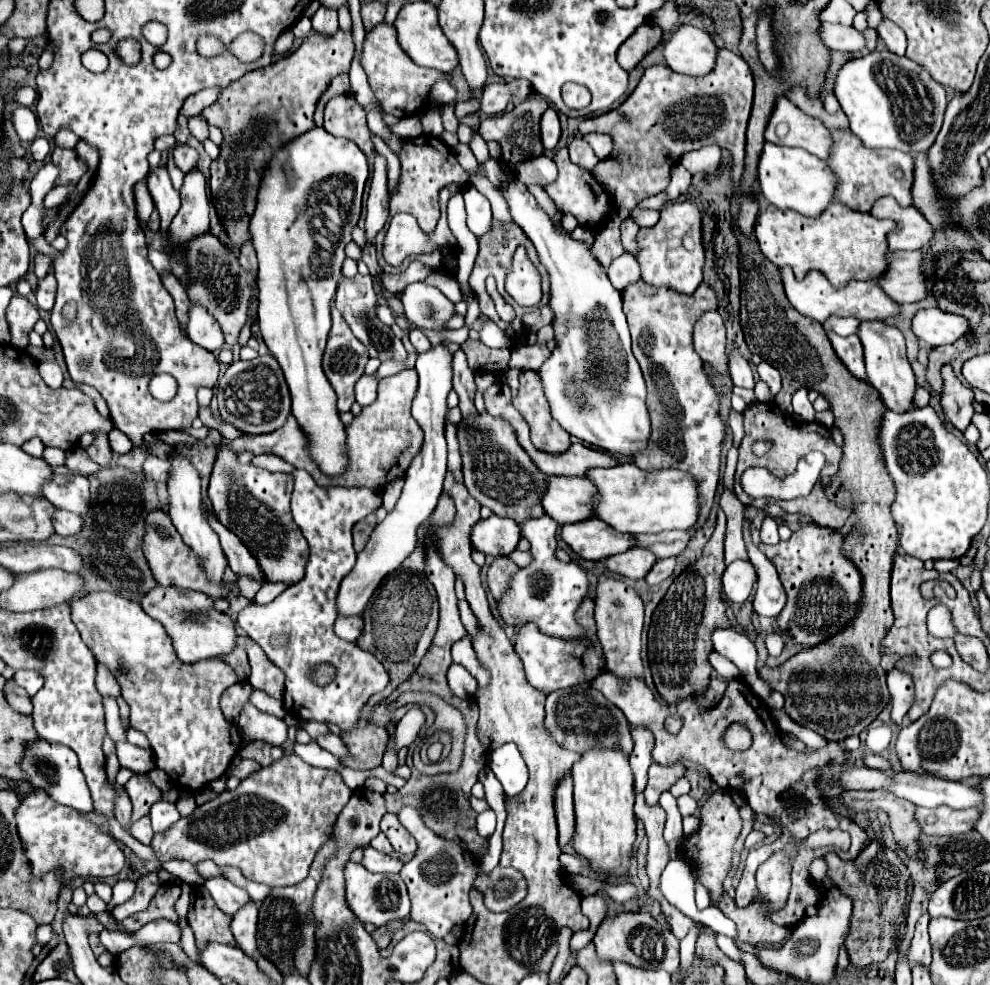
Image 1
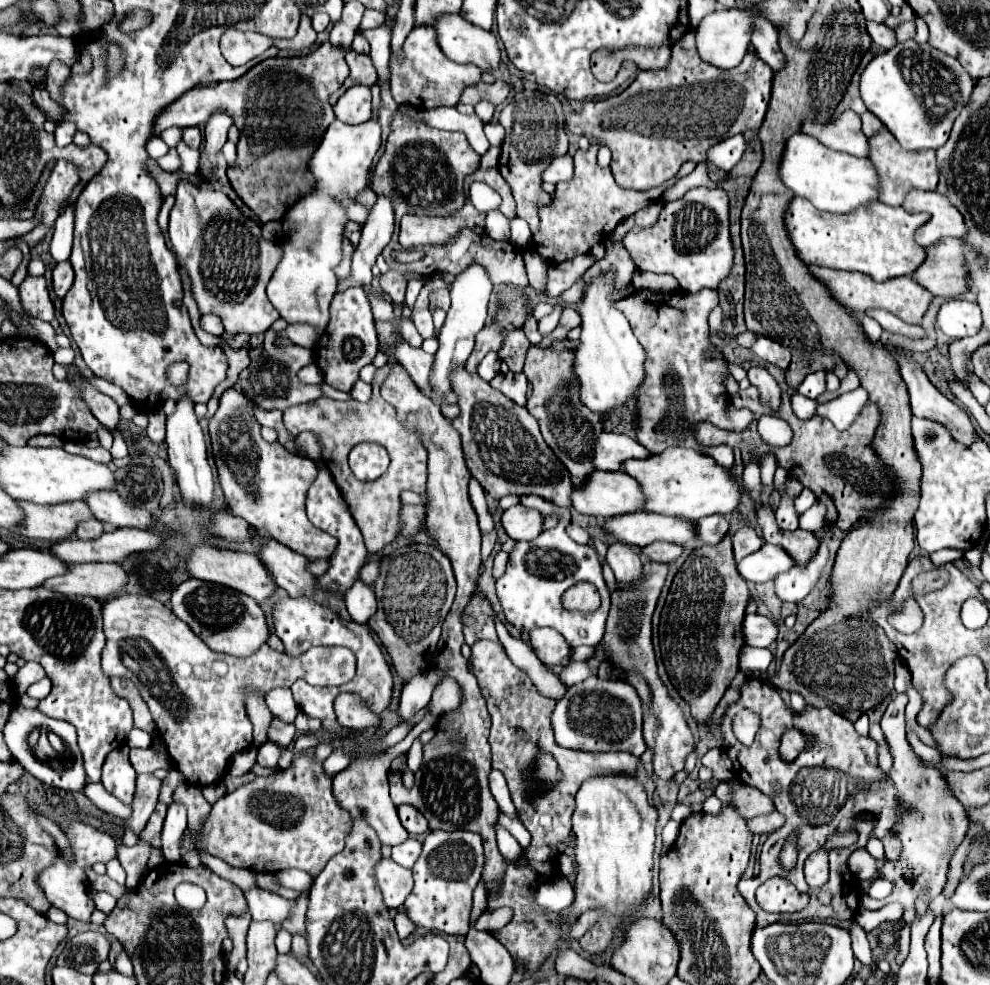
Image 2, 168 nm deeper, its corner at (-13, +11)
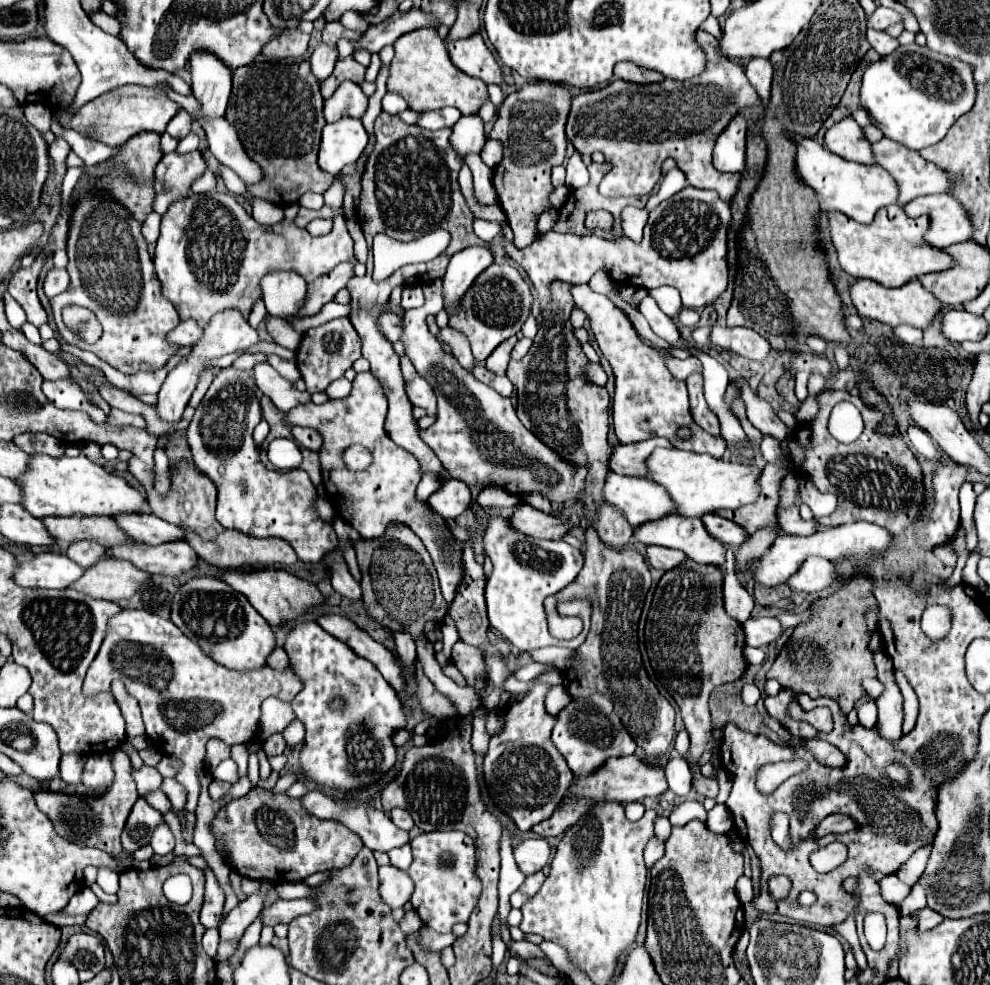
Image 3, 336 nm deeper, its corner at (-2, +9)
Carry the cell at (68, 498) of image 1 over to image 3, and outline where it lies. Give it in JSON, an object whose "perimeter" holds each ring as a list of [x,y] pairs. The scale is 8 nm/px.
{"perimeter":[[[152,513],[142,515],[130,515],[130,517],[116,517],[118,525],[130,533],[136,541],[142,541],[146,545],[162,545],[170,541],[184,541],[186,533],[182,527],[172,525],[168,521],[162,521],[154,517]]]}

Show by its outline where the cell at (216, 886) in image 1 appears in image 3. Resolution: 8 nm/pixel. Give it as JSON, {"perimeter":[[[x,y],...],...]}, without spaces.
{"perimeter":[[[294,899],[294,901],[276,901],[272,907],[264,909],[264,925],[276,925],[276,923],[290,923],[292,919],[300,915],[314,913],[318,909],[316,901],[310,899]]]}

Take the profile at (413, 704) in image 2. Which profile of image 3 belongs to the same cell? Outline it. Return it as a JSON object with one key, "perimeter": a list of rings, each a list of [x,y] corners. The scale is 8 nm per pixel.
{"perimeter":[[[394,631],[394,639],[398,647],[398,657],[402,659],[406,667],[410,667],[416,661],[416,645],[414,645],[412,635],[406,631]]]}

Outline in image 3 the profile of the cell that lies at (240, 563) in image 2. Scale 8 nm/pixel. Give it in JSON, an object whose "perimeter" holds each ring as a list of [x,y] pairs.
{"perimeter":[[[266,567],[266,569],[258,569],[258,571],[250,571],[250,573],[244,573],[240,569],[236,571],[220,571],[216,575],[218,579],[224,579],[232,589],[240,591],[242,595],[246,595],[246,599],[250,601],[250,605],[270,623],[270,625],[284,625],[288,619],[298,619],[300,615],[304,615],[310,607],[318,607],[322,603],[326,603],[324,595],[318,591],[318,587],[314,583],[308,583],[308,581],[302,581],[282,569],[272,569],[272,567]]]}

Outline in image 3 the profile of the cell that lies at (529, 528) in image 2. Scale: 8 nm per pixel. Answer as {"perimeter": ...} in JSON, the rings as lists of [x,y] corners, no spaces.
{"perimeter":[[[522,505],[520,509],[514,511],[510,517],[510,523],[526,535],[532,535],[536,539],[550,539],[550,541],[560,541],[564,535],[568,535],[568,525],[560,521],[556,515],[542,513],[530,505]]]}

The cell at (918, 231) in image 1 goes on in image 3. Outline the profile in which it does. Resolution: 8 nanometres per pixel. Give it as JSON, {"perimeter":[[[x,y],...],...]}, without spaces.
{"perimeter":[[[952,195],[916,197],[904,207],[904,211],[910,217],[918,215],[930,217],[930,229],[926,233],[926,241],[932,247],[946,249],[954,243],[972,239],[974,225],[970,221],[970,213]]]}

